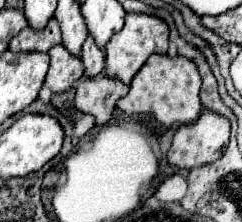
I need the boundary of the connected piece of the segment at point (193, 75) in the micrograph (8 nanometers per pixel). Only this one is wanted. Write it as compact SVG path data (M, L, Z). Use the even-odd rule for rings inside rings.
M153 54L133 78L129 94L117 102L117 108L127 116L153 116L163 126L163 130L169 130L173 124L187 126L197 120L197 116L201 114L199 90L201 76L191 60L183 56L169 58Z

